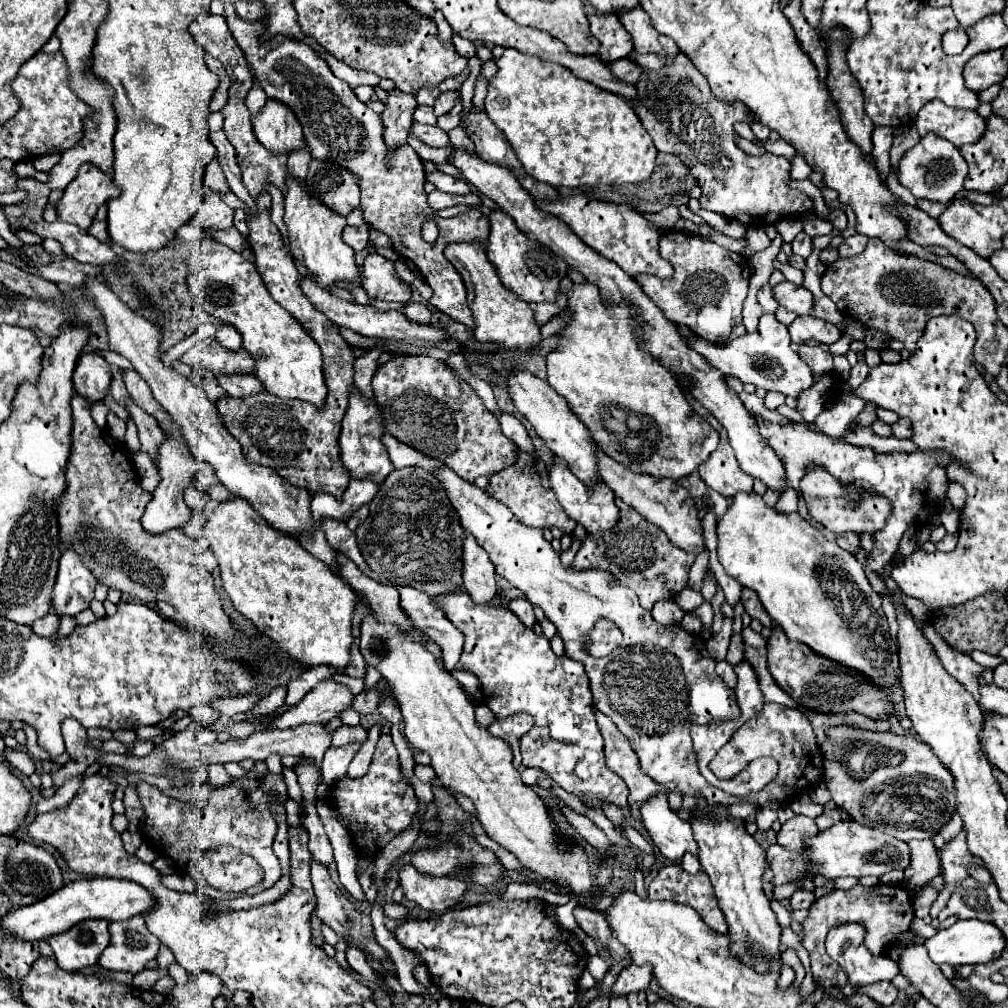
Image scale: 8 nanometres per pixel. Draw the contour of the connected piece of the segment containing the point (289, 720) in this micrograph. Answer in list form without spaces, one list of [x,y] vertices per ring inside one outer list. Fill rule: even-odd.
[[[332,679],[320,681],[298,705],[274,719],[270,729],[286,729],[302,723],[328,723],[338,713],[348,709],[352,705],[352,699],[354,695],[346,685],[340,685]]]

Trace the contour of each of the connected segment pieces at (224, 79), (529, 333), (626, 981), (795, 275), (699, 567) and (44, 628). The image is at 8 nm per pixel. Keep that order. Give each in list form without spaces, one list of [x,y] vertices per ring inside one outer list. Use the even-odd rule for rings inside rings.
[[[220,75],[220,87],[216,89],[216,95],[210,103],[212,111],[220,111],[228,101],[228,75]]]
[[[474,241],[448,243],[446,249],[444,249],[444,255],[454,265],[454,269],[462,275],[462,281],[466,285],[466,291],[468,291],[468,307],[472,309],[472,319],[476,323],[476,327],[472,331],[476,341],[496,341],[496,343],[500,343],[500,349],[502,351],[506,351],[506,349],[534,349],[534,345],[540,343],[540,327],[534,321],[534,311],[530,309],[530,305],[526,301],[518,299],[516,293],[512,293],[508,287],[502,285],[502,281],[500,281],[500,277],[496,273],[496,267],[486,257],[484,245],[474,243]]]
[[[628,965],[624,973],[620,973],[616,981],[616,989],[612,989],[612,997],[618,995],[628,995],[632,991],[642,991],[648,989],[650,979],[652,979],[652,967],[650,965]]]
[[[776,259],[774,260],[774,266],[776,269],[780,270],[787,281],[794,283],[796,285],[802,285],[803,283],[803,273],[802,270],[796,269],[791,265],[783,265],[778,262]]]
[[[702,551],[702,553],[698,553],[698,557],[690,569],[690,583],[694,589],[700,589],[706,569],[708,569],[708,551]]]
[[[48,613],[40,621],[34,621],[32,629],[34,629],[34,633],[40,633],[40,635],[52,635],[58,631],[58,619],[60,617],[56,617],[54,613]]]

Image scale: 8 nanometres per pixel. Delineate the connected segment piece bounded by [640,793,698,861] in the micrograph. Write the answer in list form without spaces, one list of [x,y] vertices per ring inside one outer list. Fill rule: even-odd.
[[[656,793],[654,797],[646,799],[640,805],[640,815],[648,837],[666,859],[678,861],[684,853],[698,853],[692,827],[676,817],[668,805],[666,793]]]

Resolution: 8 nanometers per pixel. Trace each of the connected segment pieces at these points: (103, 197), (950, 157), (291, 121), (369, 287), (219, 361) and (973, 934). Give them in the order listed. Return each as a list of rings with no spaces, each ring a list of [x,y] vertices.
[[[82,165],[76,179],[64,189],[56,215],[60,221],[78,225],[80,233],[88,233],[98,207],[118,195],[120,189],[116,189],[110,175],[100,173],[94,165]]]
[[[928,133],[926,137],[920,139],[920,143],[906,151],[904,157],[900,159],[900,183],[912,191],[916,199],[928,199],[928,201],[938,201],[938,203],[948,203],[954,199],[958,191],[962,191],[964,179],[966,179],[968,167],[964,157],[960,155],[958,147],[954,147],[950,141]]]
[[[268,99],[262,111],[252,117],[252,127],[258,141],[274,153],[292,153],[294,149],[300,149],[300,145],[304,145],[300,121],[292,113],[292,109],[288,109],[288,105],[282,105],[280,101]]]
[[[372,251],[364,261],[364,281],[362,287],[368,295],[382,299],[382,301],[398,301],[408,303],[412,289],[408,283],[404,283],[396,271],[390,259],[378,255]]]
[[[214,337],[198,341],[190,351],[180,357],[182,363],[194,367],[206,367],[216,377],[220,375],[236,375],[236,373],[254,373],[254,359],[246,349],[230,351],[222,347]]]
[[[966,919],[966,921],[956,921],[952,927],[938,931],[932,939],[922,941],[920,937],[914,937],[912,943],[920,943],[928,949],[930,959],[934,963],[948,963],[952,967],[960,967],[960,965],[976,965],[976,963],[988,963],[992,959],[998,959],[1006,947],[1006,937],[1004,933],[992,925],[992,923],[984,923],[978,919]]]

